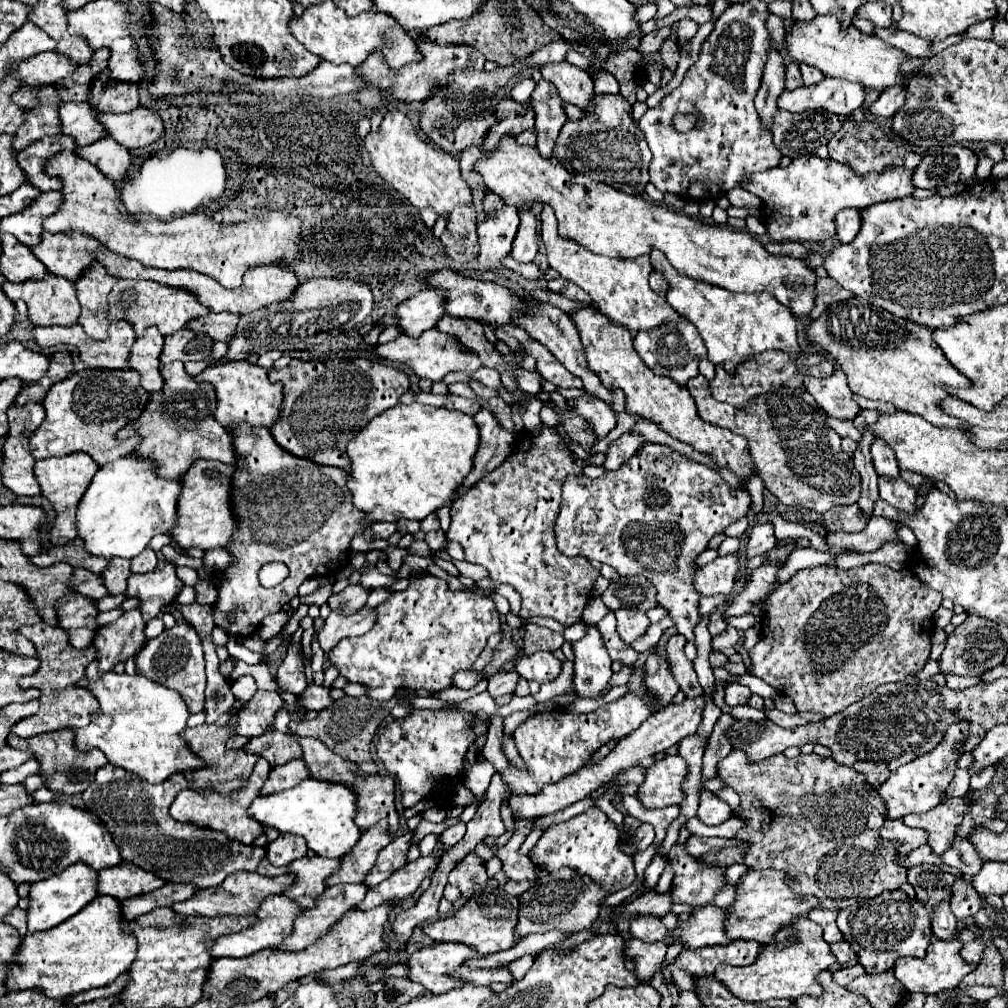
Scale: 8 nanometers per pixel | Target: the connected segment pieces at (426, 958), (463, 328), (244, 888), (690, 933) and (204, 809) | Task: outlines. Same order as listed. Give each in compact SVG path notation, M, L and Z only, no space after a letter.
M435 943L431 947L423 947L407 959L407 979L421 983L431 993L447 993L453 987L463 985L455 983L455 979L447 979L447 971L463 965L463 959L471 955L475 955L471 947L455 943Z
M443 315L437 323L437 329L465 343L471 351L479 355L485 367L495 369L501 363L501 353L495 351L495 347L487 341L487 337L483 335L483 327L475 319L459 319L459 317Z
M237 871L227 875L227 879L215 887L215 889L201 889L191 899L175 903L171 909L181 915L203 915L203 917L221 917L221 915L253 915L259 903L269 895L283 893L291 881L295 881L293 875L285 873L279 877L265 877L257 871Z
M705 905L697 913L693 913L689 917L689 921L677 923L673 935L667 935L663 939L663 943L673 945L675 941L679 941L683 945L683 949L726 945L731 940L725 935L724 923L723 909Z
M257 759L255 763L255 769L253 773L249 775L247 779L247 785L235 793L215 793L215 791L209 791L209 793L197 793L197 791L191 791L191 789L185 789L177 795L175 803L169 807L169 815L175 819L175 821L181 821L181 823L191 823L195 827L201 827L201 829L211 829L211 831L221 831L225 833L231 841L239 841L243 845L251 845L261 833L263 833L263 827L259 827L259 823L255 823L253 819L247 819L247 807L251 805L251 801L259 795L263 783L267 781L269 777L269 763L265 759Z

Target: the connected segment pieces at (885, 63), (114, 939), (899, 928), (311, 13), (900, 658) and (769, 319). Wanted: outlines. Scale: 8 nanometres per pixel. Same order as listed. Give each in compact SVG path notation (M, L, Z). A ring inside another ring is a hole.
M817 15L811 21L793 21L791 19L791 31L785 35L785 51L799 63L807 63L811 67L817 67L825 77L837 77L847 81L861 81L865 89L877 89L885 91L897 83L907 85L909 77L899 79L899 65L907 59L901 51L895 51L895 47L883 43L875 35L861 33L855 25L843 27L835 15Z
M107 895L95 897L83 911L79 911L79 915L67 919L67 923L53 927L51 931L41 931L35 935L27 933L21 939L21 947L15 959L11 961L11 967L7 969L7 991L37 989L49 999L63 999L93 987L105 987L129 969L129 965L135 959L135 951L137 951L135 937L123 935L123 921L119 919L119 901Z
M903 891L883 893L875 899L867 899L867 903L851 905L839 911L839 929L869 975L891 969L895 959L923 957L933 935L927 909L917 899L911 901Z
M329 1L315 7L307 7L299 19L291 21L291 33L311 53L331 63L349 63L357 67L371 53L379 51L385 57L387 67L397 71L407 63L423 59L421 51L417 49L415 33L413 35L405 33L403 27L399 27L399 23L395 23L395 19L391 19L389 15L367 11L367 13L359 13L357 17L347 17L341 9L337 11L335 3L329 3Z
M867 563L855 569L839 569L839 567L813 567L813 569L803 569L799 571L793 579L789 579L785 585L781 585L771 599L765 603L763 607L763 619L761 619L761 639L759 643L749 649L749 659L751 665L747 667L747 673L763 679L765 683L769 683L775 691L779 691L781 695L787 695L795 701L799 711L817 711L823 713L827 717L843 711L845 707L849 707L851 703L857 703L859 699L867 697L871 691L875 691L879 685L883 683L895 683L895 681L903 681L907 675L913 675L913 671L921 671L923 665L929 661L929 649L931 649L931 625L933 625L933 615L939 609L943 597L937 591L931 591L925 585L919 585L915 575L911 575L911 571L895 571L891 567L879 565L879 563ZM837 645L861 645L855 653L851 653L851 657L843 663L837 665Z
M659 251L651 253L651 263L653 269L663 271L663 275L667 275L667 281L671 283L671 291L667 293L669 305L699 329L699 335L703 337L703 343L709 353L707 359L713 361L715 365L721 365L729 375L735 375L735 369L739 365L769 349L785 351L791 359L799 357L801 347L797 343L797 319L787 307L783 307L771 295L767 293L739 295L725 291L721 287L687 279L687 275L675 271L667 263L665 255L659 255Z

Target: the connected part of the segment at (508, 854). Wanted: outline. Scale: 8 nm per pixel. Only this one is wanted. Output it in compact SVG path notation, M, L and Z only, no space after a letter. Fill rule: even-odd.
M519 819L519 821L515 821L515 831L513 831L511 839L503 847L497 847L497 851L495 851L495 855L503 863L503 871L505 871L505 875L509 879L535 881L539 877L535 863L531 863L531 859L527 855L519 853L519 847L523 845L525 837L533 829L533 821L535 819L523 819L523 821Z

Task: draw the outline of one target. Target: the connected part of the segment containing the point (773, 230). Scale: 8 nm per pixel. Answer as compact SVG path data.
M801 155L799 159L793 159L789 167L773 167L761 173L753 173L741 179L741 187L749 193L755 193L763 203L761 219L767 227L767 235L771 241L785 243L785 241L825 241L835 235L835 215L841 209L865 209L875 203L893 201L901 197L909 197L913 193L911 183L911 171L903 171L903 167L889 167L881 175L855 175L853 171L847 171L841 163L835 163L831 159L819 159L815 155Z

